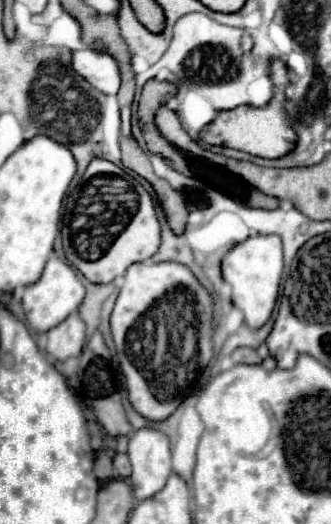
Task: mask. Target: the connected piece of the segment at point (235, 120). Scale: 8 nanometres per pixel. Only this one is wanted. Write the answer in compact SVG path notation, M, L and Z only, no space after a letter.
M274 60L270 64L272 70L272 82L274 82L274 98L266 108L254 108L254 106L238 106L234 110L226 110L220 112L216 116L216 120L212 120L202 132L200 132L200 140L212 146L228 146L234 150L242 150L248 152L252 156L260 156L260 158L282 158L286 154L290 154L296 148L296 132L292 130L286 112L284 112L284 104L286 104L286 96L284 90L290 84L288 80L288 68L284 62Z

